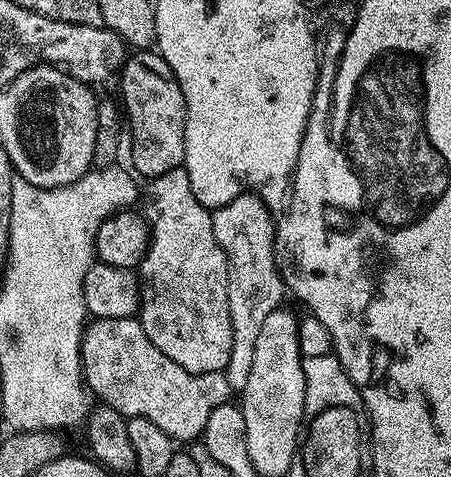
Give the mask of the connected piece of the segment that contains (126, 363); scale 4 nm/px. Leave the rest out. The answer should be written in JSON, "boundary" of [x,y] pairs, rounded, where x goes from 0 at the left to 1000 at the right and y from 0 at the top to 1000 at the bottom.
{"boundary":[[[306,667],[213,669],[191,679],[184,721],[175,727],[184,757],[184,792],[200,826],[222,847],[259,857],[282,878],[322,874],[353,893],[381,925],[432,925],[481,849],[506,843],[517,822],[492,778],[430,786],[375,757],[322,698]]]}

